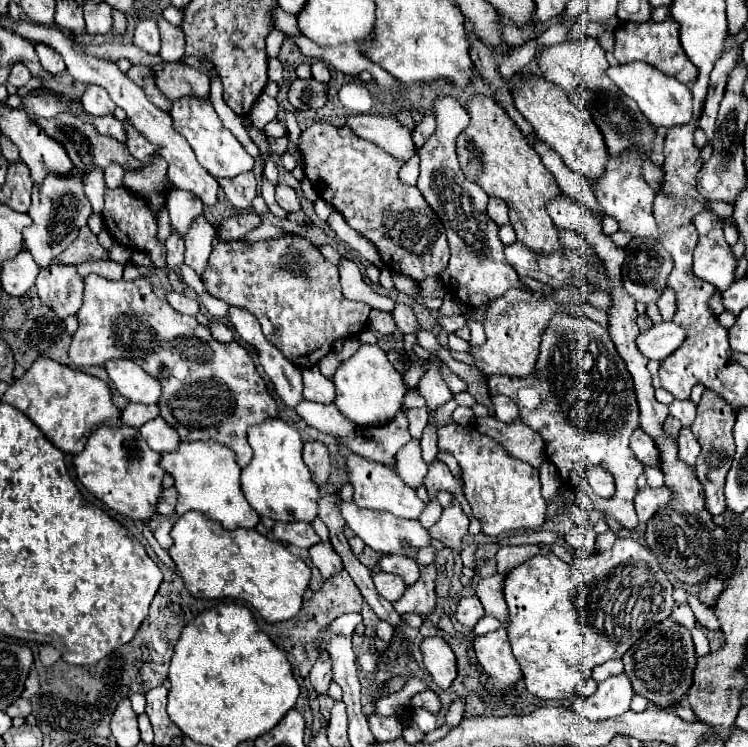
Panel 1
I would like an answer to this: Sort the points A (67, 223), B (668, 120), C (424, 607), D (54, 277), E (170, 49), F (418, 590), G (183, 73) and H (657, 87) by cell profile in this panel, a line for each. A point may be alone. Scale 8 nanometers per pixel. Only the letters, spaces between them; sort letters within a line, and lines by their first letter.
A
B H
C F
D
E
G

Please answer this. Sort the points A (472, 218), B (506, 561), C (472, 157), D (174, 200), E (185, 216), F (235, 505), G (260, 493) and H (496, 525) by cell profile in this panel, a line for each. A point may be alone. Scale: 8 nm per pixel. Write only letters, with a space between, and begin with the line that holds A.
A
B
C
D E
F
G
H

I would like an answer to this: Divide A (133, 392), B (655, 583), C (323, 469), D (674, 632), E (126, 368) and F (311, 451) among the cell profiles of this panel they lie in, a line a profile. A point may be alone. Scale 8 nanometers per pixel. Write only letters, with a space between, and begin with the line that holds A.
A E
B
C F
D

